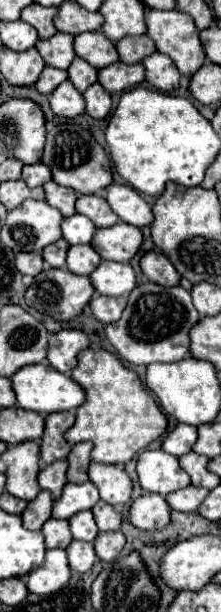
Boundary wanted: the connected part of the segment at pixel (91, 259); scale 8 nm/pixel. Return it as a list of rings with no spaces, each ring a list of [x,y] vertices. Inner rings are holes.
[[[89,244],[71,246],[67,252],[67,268],[73,274],[89,276],[99,266],[99,262],[101,262],[101,256]]]

